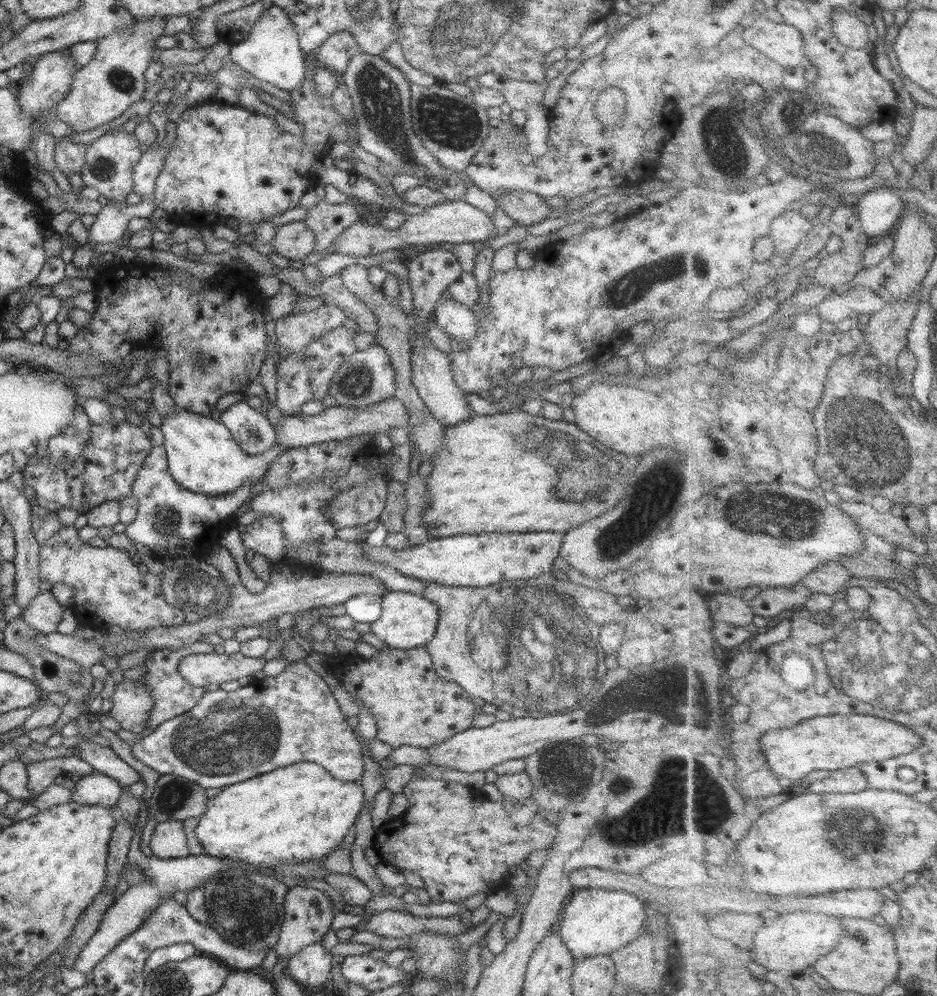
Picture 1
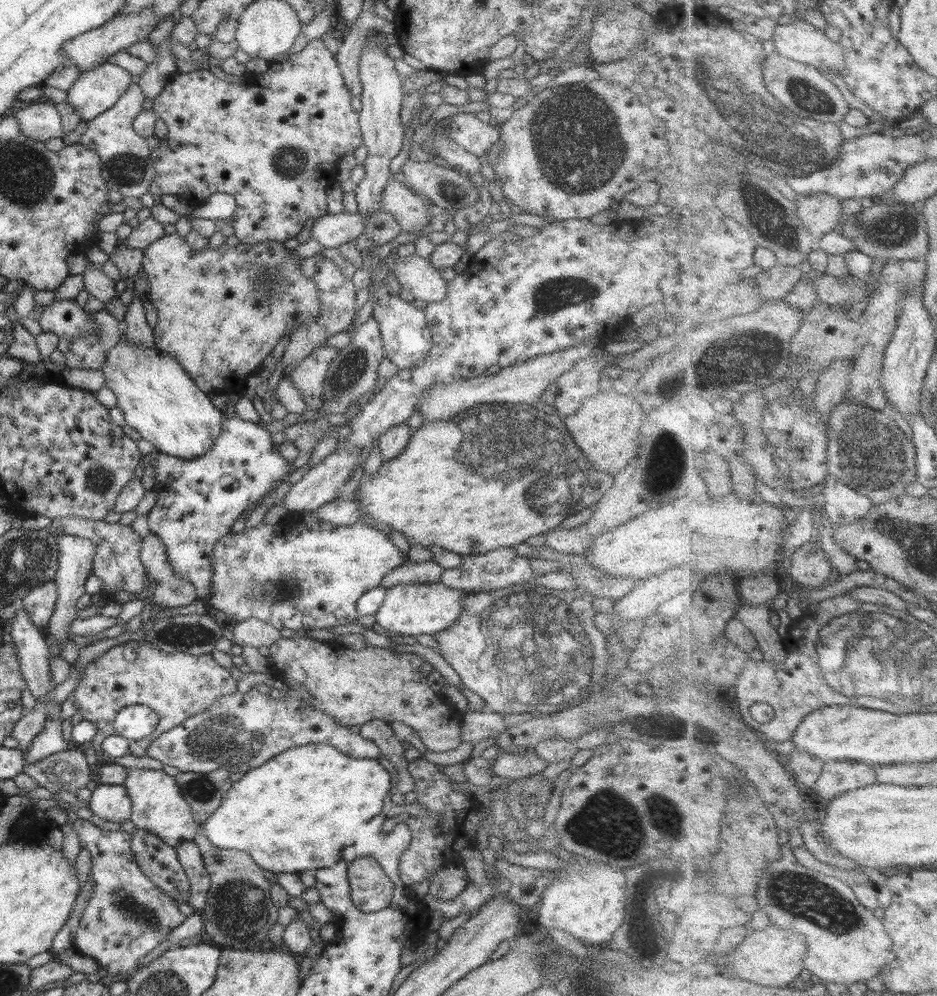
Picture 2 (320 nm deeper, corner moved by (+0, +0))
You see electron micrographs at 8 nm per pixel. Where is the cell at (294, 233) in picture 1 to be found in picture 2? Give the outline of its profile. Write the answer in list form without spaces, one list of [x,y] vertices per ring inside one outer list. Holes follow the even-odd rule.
[[[358,213],[326,214],[314,222],[311,239],[324,249],[333,249],[357,240],[364,232],[365,224]]]

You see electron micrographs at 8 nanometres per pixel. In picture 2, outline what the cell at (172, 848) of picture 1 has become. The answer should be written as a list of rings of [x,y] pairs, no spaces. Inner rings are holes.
[[[146,768],[129,769],[128,778],[123,785],[132,802],[131,821],[137,829],[146,830],[161,838],[168,846],[178,846],[184,841],[194,841],[198,823],[193,817],[193,810],[180,794],[176,779],[164,771]]]

